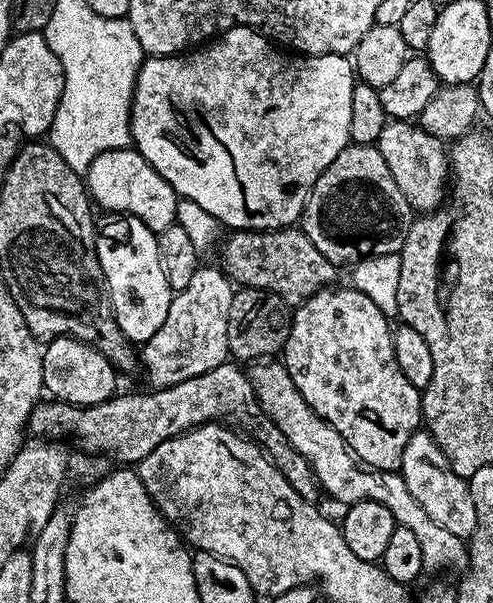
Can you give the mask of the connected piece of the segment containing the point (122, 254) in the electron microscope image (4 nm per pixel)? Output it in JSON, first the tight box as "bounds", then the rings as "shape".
{"bounds":[95,214,173,344],"shape":[[[132,214],[102,215],[95,227],[95,255],[101,264],[101,272],[107,281],[107,294],[111,297],[111,307],[115,309],[115,319],[121,332],[132,344],[148,342],[165,324],[173,292],[165,272],[161,272],[161,260],[157,252],[157,235],[139,218]]]}

